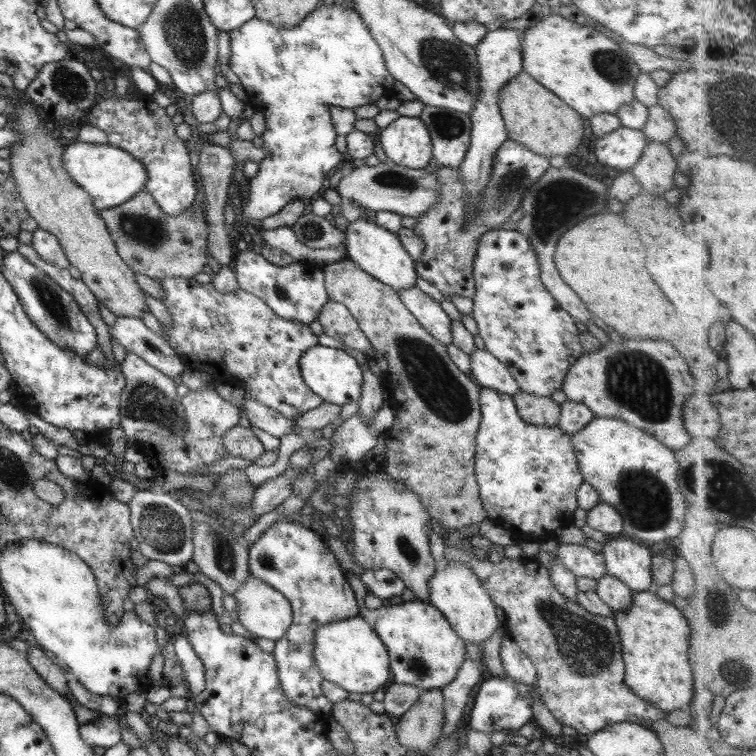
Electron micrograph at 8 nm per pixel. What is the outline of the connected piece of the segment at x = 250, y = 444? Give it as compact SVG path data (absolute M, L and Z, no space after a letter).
M234 426L224 434L224 448L227 456L240 457L254 463L265 452L264 444L252 432L252 429Z

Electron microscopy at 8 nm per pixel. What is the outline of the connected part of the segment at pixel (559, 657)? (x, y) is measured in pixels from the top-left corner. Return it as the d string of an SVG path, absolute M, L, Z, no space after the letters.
M450 546L445 553L445 562L454 561L468 565L487 590L488 596L500 610L504 628L534 663L541 700L560 724L572 726L581 735L589 736L607 724L628 721L630 716L652 721L666 718L666 711L650 705L626 686L623 646L614 616L601 617L592 614L575 600L564 598L552 584L547 568L537 560L505 558L499 564L492 564L487 555L473 555L457 546Z

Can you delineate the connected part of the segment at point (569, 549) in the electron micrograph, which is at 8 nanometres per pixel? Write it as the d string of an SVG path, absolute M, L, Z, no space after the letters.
M559 543L556 556L577 577L597 581L607 574L604 556L586 546Z

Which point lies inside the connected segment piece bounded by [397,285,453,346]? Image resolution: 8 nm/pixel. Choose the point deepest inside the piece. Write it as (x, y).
(429, 313)

